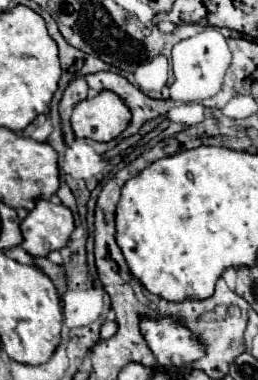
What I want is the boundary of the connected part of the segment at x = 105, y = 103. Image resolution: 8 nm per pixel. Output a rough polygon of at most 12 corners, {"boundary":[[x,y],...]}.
{"boundary":[[115,93],[75,105],[75,137],[111,141],[125,131],[131,111]]}

